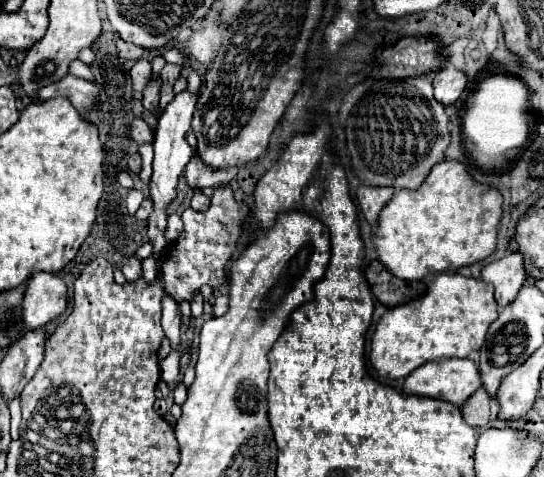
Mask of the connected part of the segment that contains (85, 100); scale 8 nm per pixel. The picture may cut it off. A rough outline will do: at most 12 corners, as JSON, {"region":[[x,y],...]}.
{"region":[[71,74],[41,86],[39,100],[63,96],[87,114],[99,88]]}

